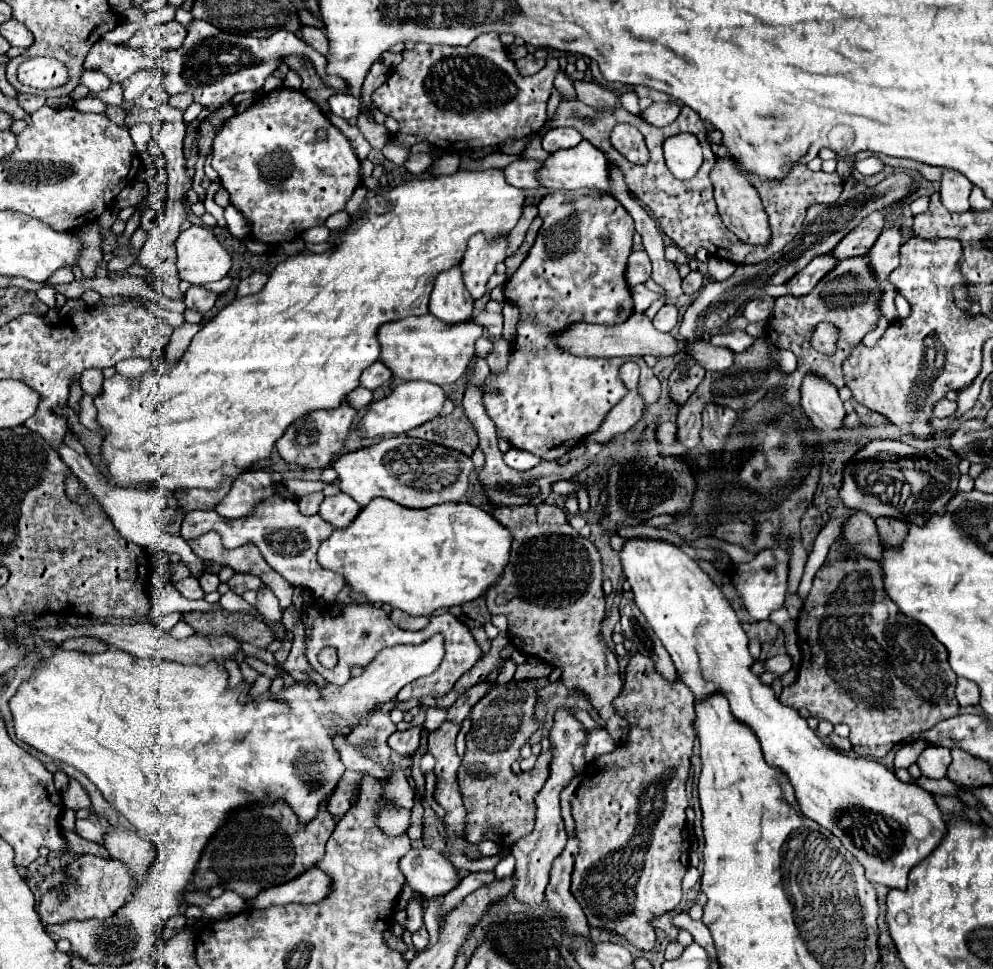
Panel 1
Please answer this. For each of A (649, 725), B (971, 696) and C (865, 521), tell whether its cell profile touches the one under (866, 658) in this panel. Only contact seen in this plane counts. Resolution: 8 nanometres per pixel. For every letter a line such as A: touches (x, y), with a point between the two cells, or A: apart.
A: apart
B: touches (954, 693)
C: touches (867, 557)

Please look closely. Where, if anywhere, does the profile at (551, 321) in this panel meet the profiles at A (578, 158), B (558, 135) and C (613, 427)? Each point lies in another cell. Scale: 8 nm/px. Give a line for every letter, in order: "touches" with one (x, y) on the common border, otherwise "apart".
A: touches (580, 189)
B: apart
C: touches (608, 413)

